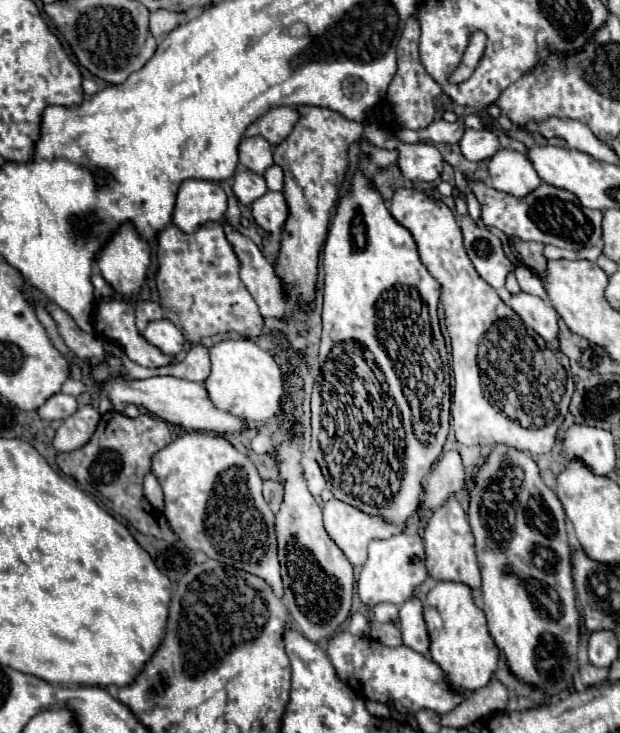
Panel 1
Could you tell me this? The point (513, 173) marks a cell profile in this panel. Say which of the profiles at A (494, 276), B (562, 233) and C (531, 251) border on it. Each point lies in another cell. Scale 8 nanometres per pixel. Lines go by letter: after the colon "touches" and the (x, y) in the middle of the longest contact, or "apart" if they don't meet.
A: apart
B: touches (512, 194)
C: apart

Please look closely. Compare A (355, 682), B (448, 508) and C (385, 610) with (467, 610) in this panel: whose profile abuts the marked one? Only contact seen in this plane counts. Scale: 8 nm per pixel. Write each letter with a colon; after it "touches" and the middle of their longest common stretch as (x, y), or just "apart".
A: touches (445, 675)
B: touches (459, 582)
C: apart

